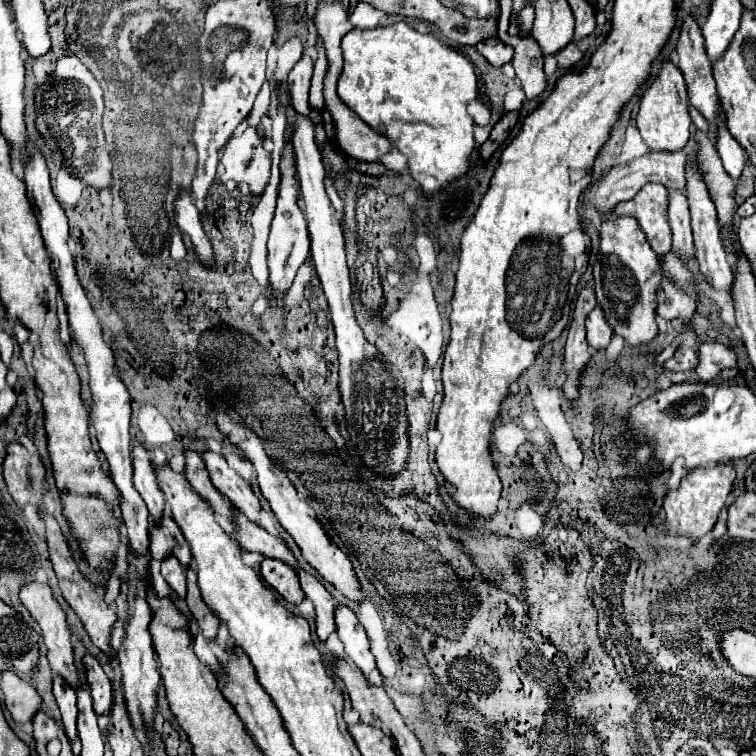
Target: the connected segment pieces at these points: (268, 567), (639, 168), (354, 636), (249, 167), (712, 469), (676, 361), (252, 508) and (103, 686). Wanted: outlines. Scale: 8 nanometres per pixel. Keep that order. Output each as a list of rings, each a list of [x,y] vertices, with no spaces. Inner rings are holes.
[[[265,559],[261,563],[261,575],[263,579],[279,593],[283,595],[289,603],[299,605],[305,599],[305,593],[299,585],[299,575],[297,571],[287,565],[285,561],[279,559]]]
[[[651,151],[651,153],[647,153],[647,155],[639,157],[639,159],[633,159],[629,163],[615,165],[603,179],[599,179],[593,187],[589,187],[583,193],[583,199],[591,201],[591,205],[595,207],[595,211],[603,215],[603,213],[609,213],[617,203],[635,197],[635,193],[645,183],[651,183],[651,181],[653,183],[661,183],[667,189],[683,189],[685,161],[687,161],[687,153],[683,153],[683,151],[675,151],[675,153],[669,153],[669,151]]]
[[[343,605],[337,607],[335,621],[337,621],[339,639],[345,645],[345,655],[363,671],[365,677],[369,677],[369,673],[375,671],[377,665],[375,665],[375,657],[371,653],[369,639],[365,635],[363,625],[357,621],[355,613]]]
[[[245,123],[245,131],[229,139],[223,147],[223,175],[221,183],[247,183],[253,195],[259,195],[267,183],[271,173],[271,153],[263,147],[265,139],[259,139],[257,127],[253,123]]]
[[[729,463],[691,469],[681,479],[679,487],[665,495],[665,503],[663,503],[665,517],[667,517],[665,533],[669,533],[669,529],[677,529],[677,533],[687,535],[691,539],[701,539],[705,533],[709,533],[719,517],[719,511],[725,507],[733,481],[735,481],[735,469]]]
[[[681,345],[675,355],[665,361],[665,369],[671,369],[671,371],[687,371],[687,369],[695,369],[699,363],[699,353],[695,347],[689,347],[689,345]]]
[[[207,451],[201,455],[207,469],[209,469],[209,475],[211,475],[211,481],[213,485],[223,491],[223,495],[227,495],[231,499],[231,503],[253,523],[259,525],[259,511],[261,511],[261,505],[259,505],[259,499],[257,495],[253,493],[251,485],[235,471],[227,465],[225,457],[219,455],[219,453],[213,453],[213,451]]]
[[[93,655],[83,657],[83,667],[85,667],[85,677],[87,685],[93,697],[93,709],[97,715],[109,715],[111,711],[111,701],[113,701],[113,687],[101,665]]]

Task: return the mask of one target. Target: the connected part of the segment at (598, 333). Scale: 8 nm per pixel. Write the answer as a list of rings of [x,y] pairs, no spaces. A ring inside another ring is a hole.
[[[599,305],[587,315],[585,325],[587,325],[587,341],[589,341],[589,345],[593,349],[597,349],[597,351],[599,349],[605,349],[609,345],[609,341],[611,341],[613,331],[607,325],[605,313],[603,313],[603,309]]]

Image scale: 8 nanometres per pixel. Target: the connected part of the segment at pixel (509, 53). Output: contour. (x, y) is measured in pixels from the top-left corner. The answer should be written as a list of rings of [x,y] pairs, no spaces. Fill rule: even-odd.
[[[487,39],[477,45],[477,51],[493,65],[493,67],[503,67],[513,59],[513,47],[505,45],[501,39]]]

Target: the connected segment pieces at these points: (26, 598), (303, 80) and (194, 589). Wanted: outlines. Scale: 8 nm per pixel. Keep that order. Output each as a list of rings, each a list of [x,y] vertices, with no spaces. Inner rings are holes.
[[[33,581],[29,583],[27,587],[21,589],[21,601],[23,605],[29,609],[31,617],[39,623],[41,627],[41,633],[43,633],[43,641],[45,641],[45,647],[47,647],[47,661],[49,661],[49,667],[55,675],[63,677],[73,689],[77,689],[81,685],[79,681],[79,671],[75,667],[75,659],[73,659],[73,643],[71,643],[71,629],[67,625],[67,619],[65,619],[65,613],[61,609],[61,605],[53,599],[51,595],[51,587],[47,583],[41,583],[41,581]]]
[[[307,55],[301,57],[301,61],[293,67],[289,73],[289,101],[295,113],[309,117],[309,85],[313,75],[313,63]]]
[[[189,569],[187,571],[187,597],[185,597],[191,615],[195,617],[203,637],[207,641],[213,641],[217,637],[217,629],[219,629],[219,619],[215,617],[215,613],[211,613],[207,609],[207,605],[203,605],[203,599],[199,597],[199,587],[197,587],[197,577],[195,571]]]

